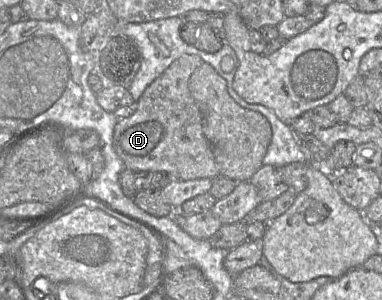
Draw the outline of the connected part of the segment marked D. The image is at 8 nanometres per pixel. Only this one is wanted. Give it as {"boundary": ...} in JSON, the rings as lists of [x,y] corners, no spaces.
{"boundary":[[[181,55],[146,87],[136,111],[117,121],[113,148],[125,168],[135,173],[164,171],[174,180],[183,181],[220,176],[212,147],[203,133],[202,113],[188,86],[192,73],[202,63],[199,55]]]}

